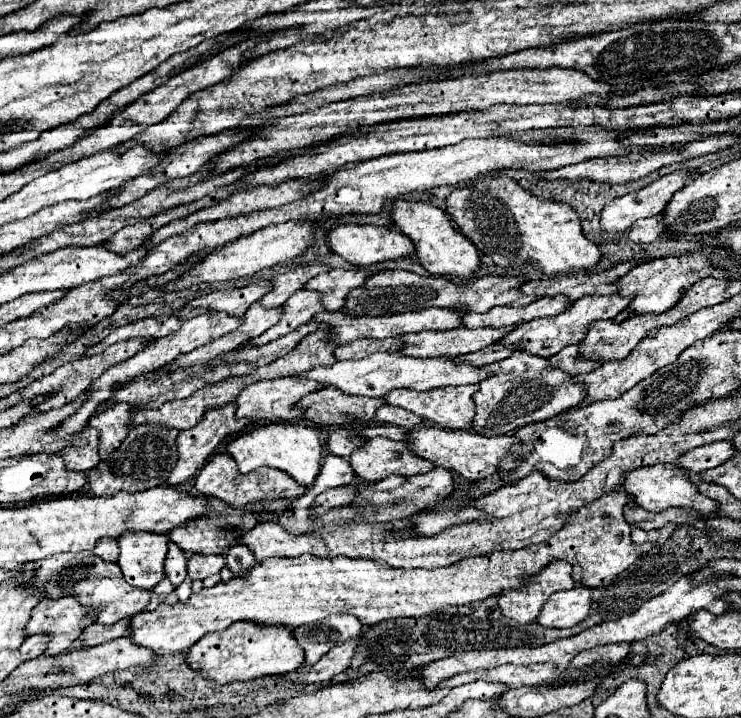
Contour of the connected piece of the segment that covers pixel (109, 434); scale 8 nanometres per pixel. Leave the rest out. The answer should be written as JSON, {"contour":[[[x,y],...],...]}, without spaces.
{"contour":[[[115,404],[113,408],[107,408],[105,412],[91,418],[91,426],[101,430],[101,458],[107,460],[115,448],[127,438],[129,432],[129,406],[127,404]]]}

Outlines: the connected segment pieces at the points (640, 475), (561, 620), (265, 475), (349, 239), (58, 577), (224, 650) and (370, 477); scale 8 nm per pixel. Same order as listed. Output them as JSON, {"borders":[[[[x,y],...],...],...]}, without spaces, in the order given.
{"borders":[[[[657,464],[657,466],[643,466],[637,470],[631,470],[629,476],[625,476],[623,490],[633,498],[633,502],[649,512],[661,512],[665,508],[697,508],[705,520],[715,514],[717,502],[703,496],[693,482],[689,482],[689,476],[685,470],[681,470],[677,464]]],[[[575,586],[573,590],[553,594],[537,616],[537,624],[549,628],[573,628],[589,614],[591,590]]],[[[215,454],[197,474],[195,488],[201,494],[213,494],[213,496],[221,498],[225,504],[229,504],[233,508],[243,508],[251,502],[265,500],[265,498],[297,498],[307,492],[307,488],[299,486],[289,474],[277,472],[275,468],[267,468],[267,466],[261,466],[261,468],[249,472],[249,476],[241,476],[229,454]]],[[[339,224],[327,232],[327,246],[335,254],[339,254],[343,260],[359,268],[369,268],[383,260],[397,260],[401,256],[409,256],[411,252],[415,252],[413,242],[405,234],[397,232],[395,228],[389,230],[387,226],[373,226],[373,224],[363,224],[363,226],[361,224]]],[[[77,552],[77,554],[57,554],[37,562],[37,584],[45,588],[47,598],[61,598],[67,594],[75,594],[77,600],[85,606],[99,608],[97,622],[115,624],[123,618],[135,616],[145,610],[149,604],[149,590],[135,588],[125,582],[121,570],[113,562],[105,562],[93,552]]],[[[233,624],[217,636],[203,636],[189,652],[185,652],[189,668],[217,684],[233,684],[263,676],[283,676],[303,664],[301,648],[287,628],[257,628],[257,624]]],[[[389,438],[367,440],[349,456],[349,464],[355,474],[369,484],[383,480],[389,474],[417,476],[433,468],[429,460],[413,456],[405,442],[393,442]]]]}

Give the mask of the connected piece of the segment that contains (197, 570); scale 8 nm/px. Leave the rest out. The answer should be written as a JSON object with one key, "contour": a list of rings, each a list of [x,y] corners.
{"contour":[[[193,554],[189,558],[189,578],[191,580],[205,580],[211,574],[219,574],[225,566],[223,556],[205,556],[205,554]]]}

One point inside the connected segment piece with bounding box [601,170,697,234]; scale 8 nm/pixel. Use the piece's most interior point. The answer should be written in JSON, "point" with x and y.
{"point":[622,213]}

